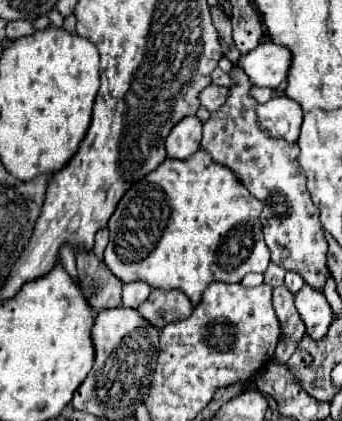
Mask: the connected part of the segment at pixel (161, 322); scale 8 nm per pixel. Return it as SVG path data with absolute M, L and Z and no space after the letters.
M153 290L151 296L137 308L137 312L155 328L165 328L171 322L183 320L191 316L193 304L183 296L183 292L163 292L163 290Z

